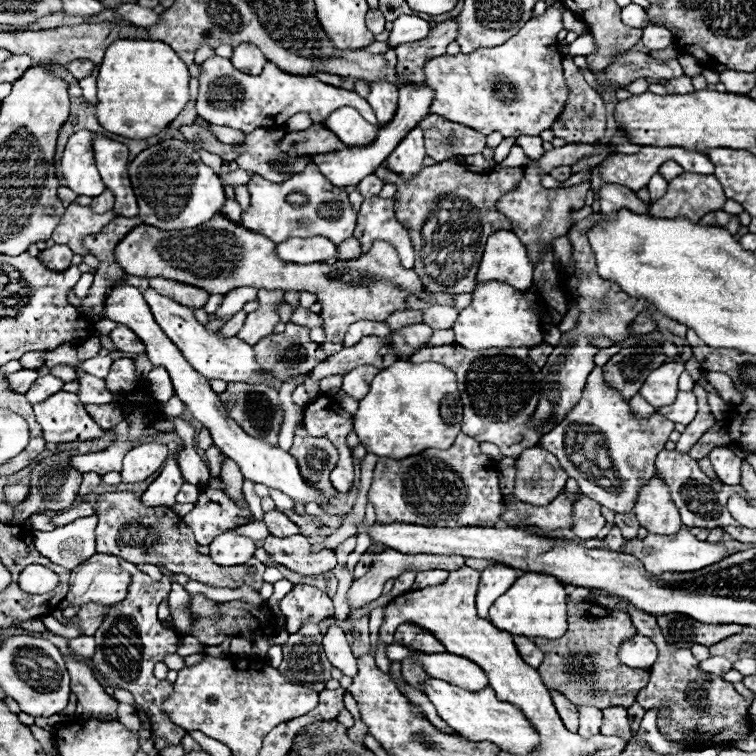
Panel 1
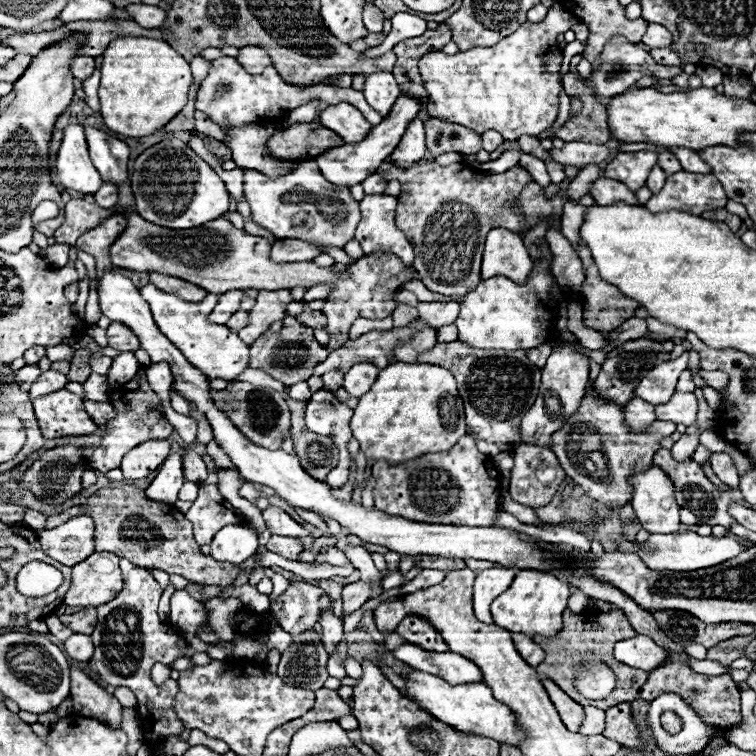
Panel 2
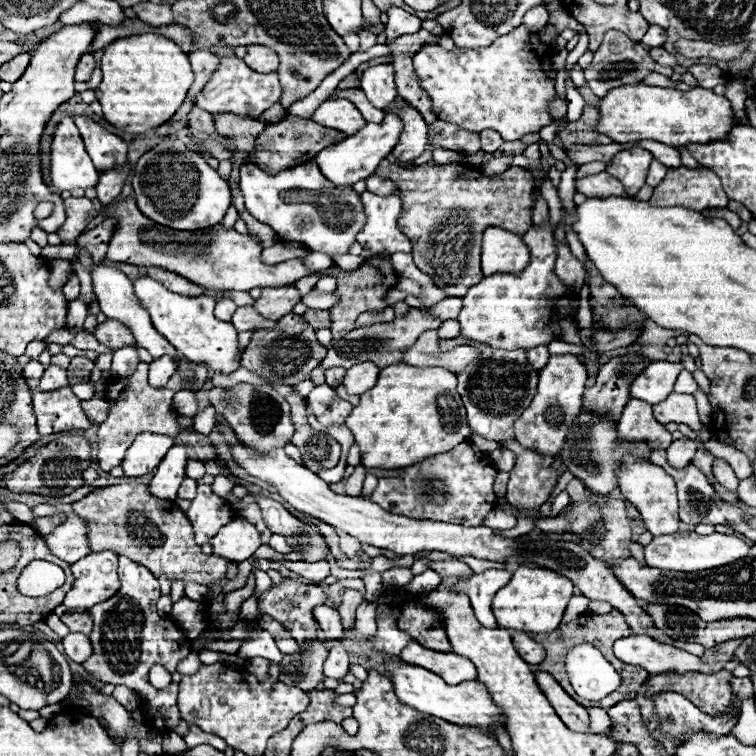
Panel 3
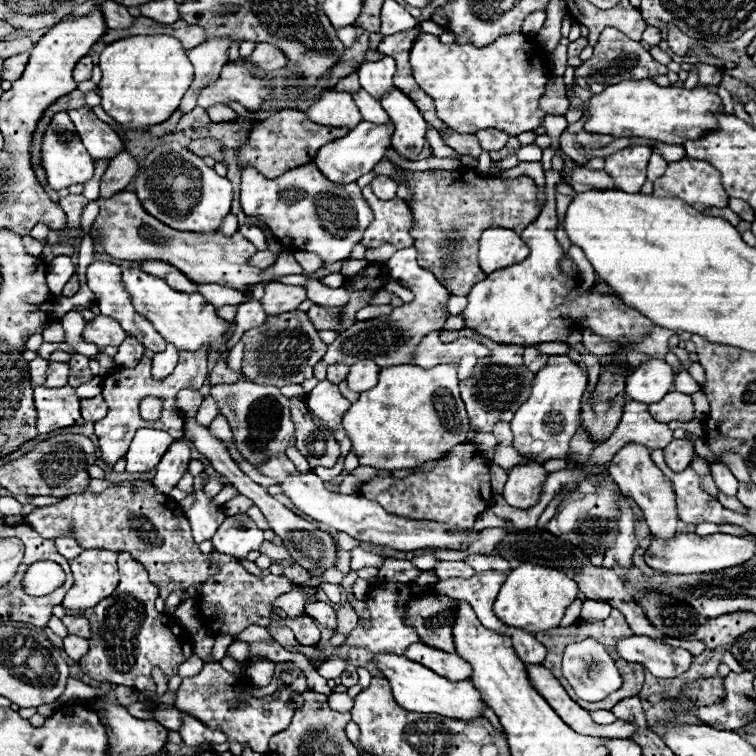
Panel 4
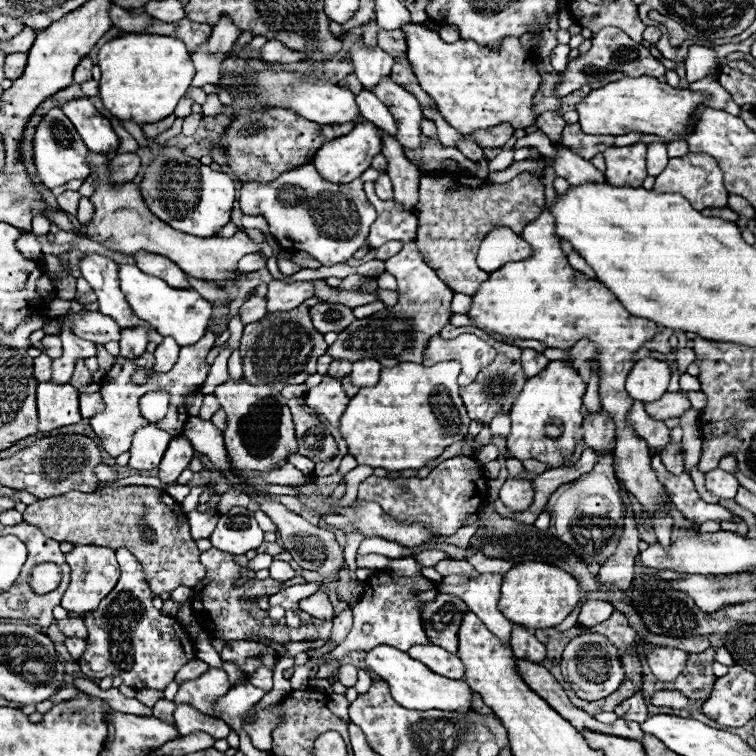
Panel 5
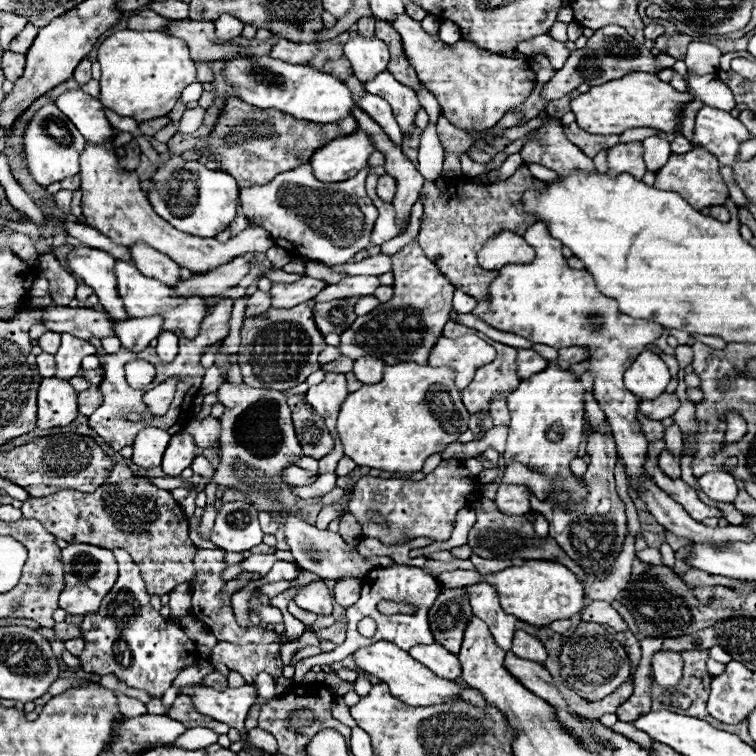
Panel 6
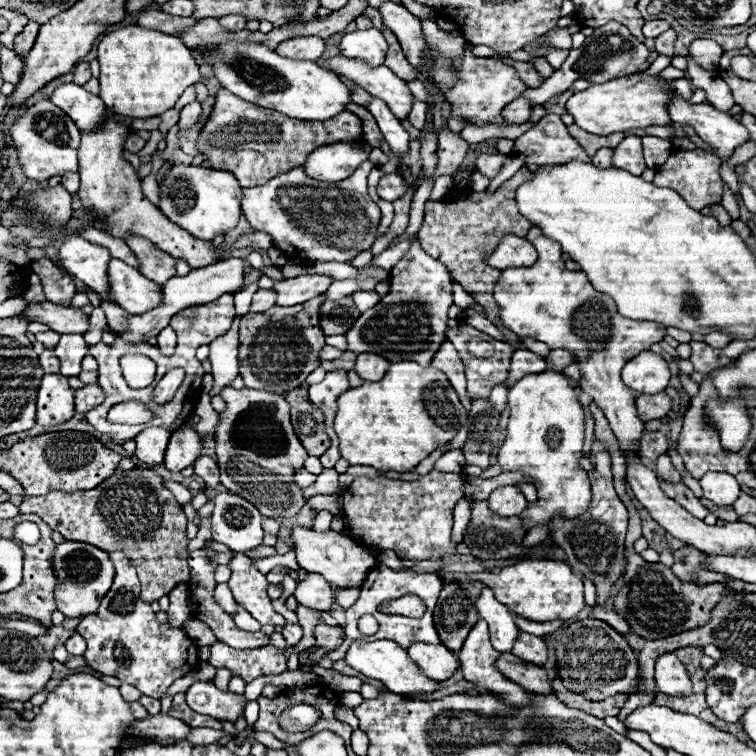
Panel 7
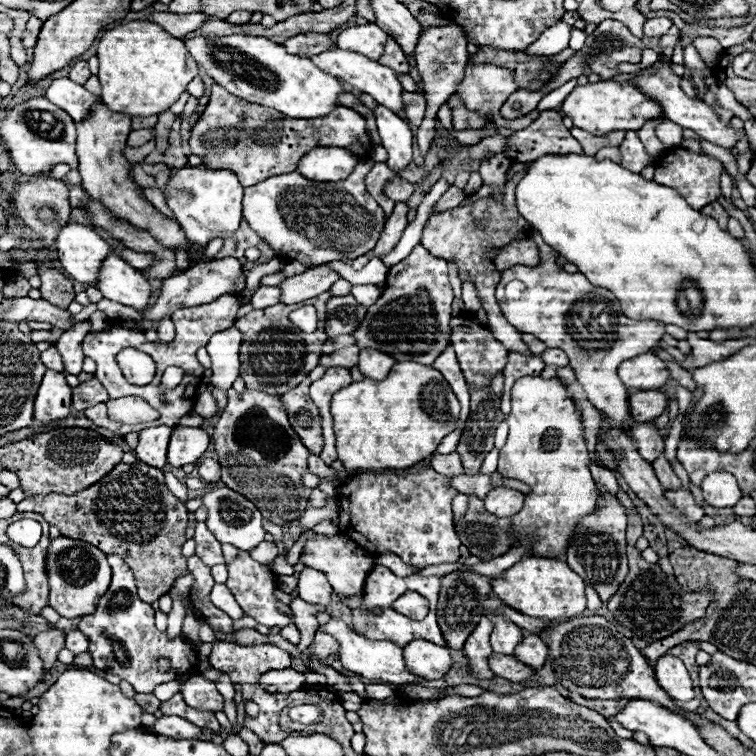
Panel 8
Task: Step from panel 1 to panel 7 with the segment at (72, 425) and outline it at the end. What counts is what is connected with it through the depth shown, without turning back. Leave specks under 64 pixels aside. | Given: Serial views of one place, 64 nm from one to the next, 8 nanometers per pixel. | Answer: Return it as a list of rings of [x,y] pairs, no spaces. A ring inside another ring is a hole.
[[[44,374],[38,388],[36,422],[40,426],[62,424],[74,416],[74,390],[62,374]]]

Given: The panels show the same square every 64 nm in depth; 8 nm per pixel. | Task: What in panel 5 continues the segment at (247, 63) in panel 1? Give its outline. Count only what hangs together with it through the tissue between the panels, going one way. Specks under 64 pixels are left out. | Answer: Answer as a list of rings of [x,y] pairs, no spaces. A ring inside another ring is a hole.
[[[270,40],[262,46],[262,56],[260,60],[266,60],[270,64],[292,64],[292,62],[300,62],[306,58],[306,52],[296,52],[290,50],[288,46],[284,46],[280,40]]]

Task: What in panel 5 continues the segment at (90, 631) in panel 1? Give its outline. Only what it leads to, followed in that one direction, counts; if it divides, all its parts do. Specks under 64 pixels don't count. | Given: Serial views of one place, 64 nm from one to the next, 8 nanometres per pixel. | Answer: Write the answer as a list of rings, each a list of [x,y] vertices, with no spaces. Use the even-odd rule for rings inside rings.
[[[66,618],[66,620],[60,620],[58,622],[58,628],[60,632],[66,636],[66,638],[86,638],[86,626],[84,626],[84,620],[82,618]]]

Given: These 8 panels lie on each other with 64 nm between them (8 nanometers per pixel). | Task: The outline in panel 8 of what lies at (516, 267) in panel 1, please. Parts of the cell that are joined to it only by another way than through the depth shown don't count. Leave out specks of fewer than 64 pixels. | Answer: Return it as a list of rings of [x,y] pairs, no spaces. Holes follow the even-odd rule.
[[[512,240],[508,246],[500,250],[500,254],[494,260],[496,268],[502,272],[506,268],[512,268],[514,264],[522,266],[538,266],[540,264],[540,250],[534,240]]]

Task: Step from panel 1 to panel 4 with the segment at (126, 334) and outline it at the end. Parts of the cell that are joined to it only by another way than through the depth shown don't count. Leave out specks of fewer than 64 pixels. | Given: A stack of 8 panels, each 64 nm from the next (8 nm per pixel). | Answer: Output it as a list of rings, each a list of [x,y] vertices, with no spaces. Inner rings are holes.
[[[98,314],[98,316],[94,316],[94,320],[88,320],[84,324],[82,338],[104,348],[104,346],[122,344],[122,338],[126,338],[126,332],[120,328],[120,324],[114,318]]]

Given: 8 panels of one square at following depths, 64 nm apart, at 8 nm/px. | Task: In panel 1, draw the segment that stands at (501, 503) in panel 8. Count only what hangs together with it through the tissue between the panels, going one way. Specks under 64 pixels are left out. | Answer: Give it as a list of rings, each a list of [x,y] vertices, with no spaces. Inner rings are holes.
[[[540,446],[526,448],[516,458],[514,500],[526,504],[550,504],[566,486],[566,472],[554,454]]]

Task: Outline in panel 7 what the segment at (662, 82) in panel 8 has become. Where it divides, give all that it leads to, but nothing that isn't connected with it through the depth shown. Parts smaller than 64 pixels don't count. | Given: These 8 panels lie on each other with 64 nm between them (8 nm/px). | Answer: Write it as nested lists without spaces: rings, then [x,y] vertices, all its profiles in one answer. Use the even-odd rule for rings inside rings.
[[[676,90],[668,102],[670,120],[682,126],[692,126],[706,144],[718,150],[722,158],[730,158],[738,144],[748,140],[746,128],[726,112],[718,112],[710,104],[688,104]]]

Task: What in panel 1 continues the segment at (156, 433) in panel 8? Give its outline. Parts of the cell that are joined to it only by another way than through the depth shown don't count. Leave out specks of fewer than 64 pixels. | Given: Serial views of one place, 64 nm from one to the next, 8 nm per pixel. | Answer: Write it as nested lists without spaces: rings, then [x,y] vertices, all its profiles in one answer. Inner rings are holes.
[[[140,444],[132,448],[124,456],[122,466],[122,482],[140,482],[146,480],[150,474],[154,474],[164,460],[168,458],[168,446],[166,444]]]

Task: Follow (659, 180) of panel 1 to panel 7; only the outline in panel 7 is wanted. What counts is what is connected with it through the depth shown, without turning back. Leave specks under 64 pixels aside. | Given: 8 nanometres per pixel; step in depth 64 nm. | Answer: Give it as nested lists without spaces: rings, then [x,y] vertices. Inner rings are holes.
[[[642,136],[642,144],[644,144],[644,160],[648,168],[662,166],[666,162],[666,156],[670,156],[672,152],[672,144],[656,136]]]

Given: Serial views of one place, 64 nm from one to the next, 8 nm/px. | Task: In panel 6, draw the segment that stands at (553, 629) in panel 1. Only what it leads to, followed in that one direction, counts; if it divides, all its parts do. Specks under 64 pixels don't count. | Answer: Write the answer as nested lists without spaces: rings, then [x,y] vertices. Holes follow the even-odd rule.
[[[528,560],[522,566],[510,566],[494,574],[480,574],[476,570],[452,570],[442,572],[438,576],[438,582],[444,588],[462,588],[476,582],[488,582],[494,584],[498,592],[498,600],[506,612],[516,616],[522,622],[528,622],[532,626],[548,626],[554,620],[566,620],[578,614],[584,606],[584,586],[572,574],[568,568],[556,562],[544,562],[544,560]]]

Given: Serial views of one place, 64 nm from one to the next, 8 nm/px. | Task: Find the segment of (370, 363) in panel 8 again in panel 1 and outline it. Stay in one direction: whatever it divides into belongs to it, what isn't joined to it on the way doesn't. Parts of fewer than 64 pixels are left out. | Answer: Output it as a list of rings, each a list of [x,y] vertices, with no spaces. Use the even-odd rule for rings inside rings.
[[[364,364],[364,366],[358,366],[354,370],[350,370],[348,374],[344,374],[344,386],[342,390],[356,398],[356,400],[362,400],[362,396],[366,396],[368,388],[370,388],[370,382],[372,378],[378,374],[378,368],[370,366],[370,364]]]

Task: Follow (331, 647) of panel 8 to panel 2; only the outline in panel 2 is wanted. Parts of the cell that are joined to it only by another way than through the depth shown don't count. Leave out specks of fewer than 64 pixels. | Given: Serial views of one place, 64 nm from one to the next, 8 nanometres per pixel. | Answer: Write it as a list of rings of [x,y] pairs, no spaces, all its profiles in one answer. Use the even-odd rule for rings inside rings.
[[[354,582],[344,586],[342,590],[342,602],[344,602],[344,616],[358,610],[364,602],[370,600],[370,588],[366,582]]]

